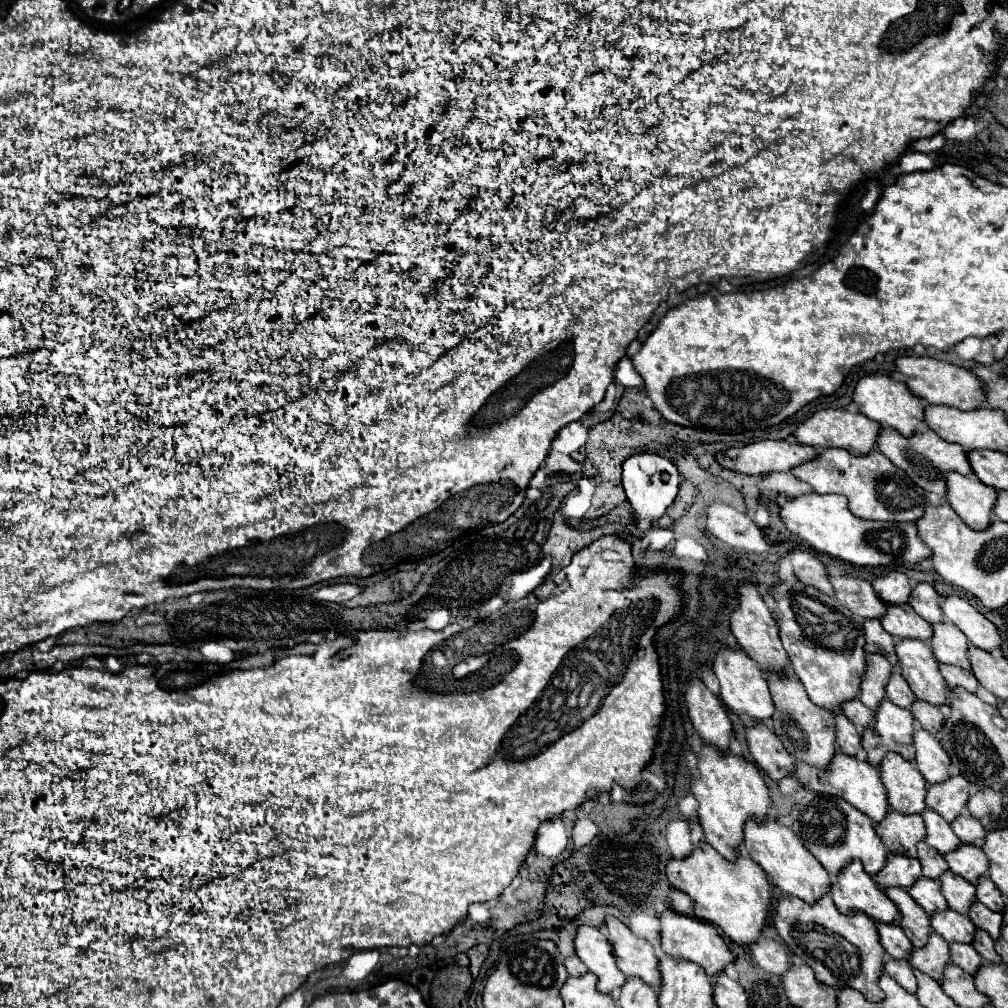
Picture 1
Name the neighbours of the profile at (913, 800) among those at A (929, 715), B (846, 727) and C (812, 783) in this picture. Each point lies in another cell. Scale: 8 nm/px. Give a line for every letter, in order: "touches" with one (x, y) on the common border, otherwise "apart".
A: apart
B: apart
C: touches (884, 787)

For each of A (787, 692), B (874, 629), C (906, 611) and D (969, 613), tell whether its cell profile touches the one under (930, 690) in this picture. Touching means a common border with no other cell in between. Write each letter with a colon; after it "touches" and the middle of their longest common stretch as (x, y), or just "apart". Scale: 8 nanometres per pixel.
A: apart
B: touches (896, 654)
C: touches (913, 638)
D: apart

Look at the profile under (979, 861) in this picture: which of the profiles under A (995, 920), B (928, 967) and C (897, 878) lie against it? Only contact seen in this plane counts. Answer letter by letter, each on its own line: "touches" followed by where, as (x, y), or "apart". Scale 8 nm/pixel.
A: apart
B: apart
C: apart

